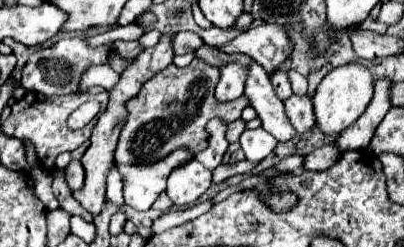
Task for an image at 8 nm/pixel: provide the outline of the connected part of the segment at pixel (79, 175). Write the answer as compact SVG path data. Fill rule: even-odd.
M70 161L70 165L66 167L66 181L70 185L72 191L78 191L82 189L82 183L84 183L84 167L80 161Z

